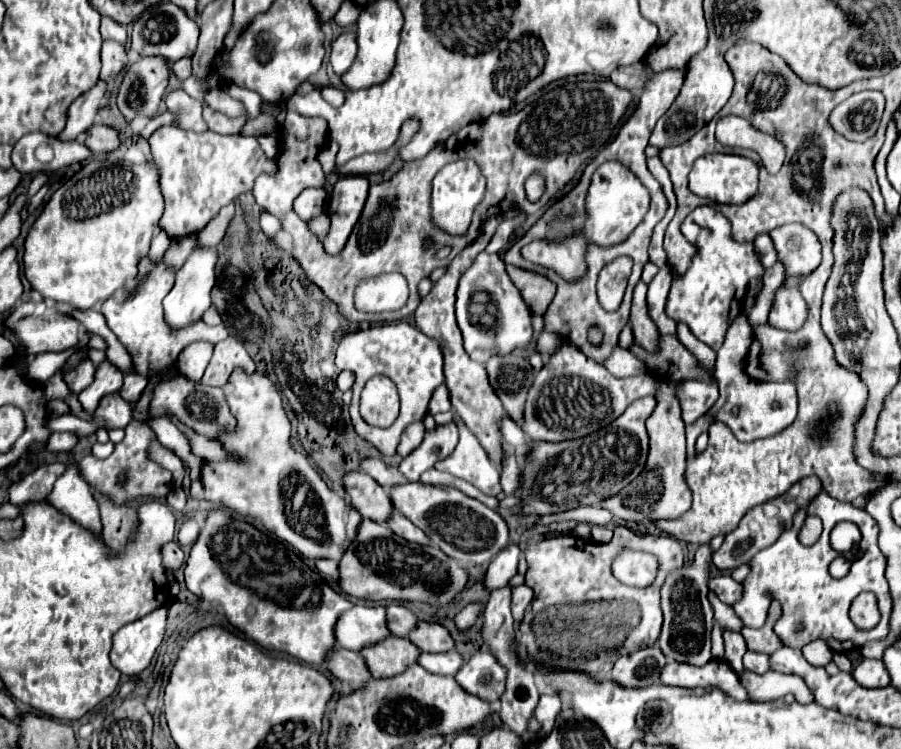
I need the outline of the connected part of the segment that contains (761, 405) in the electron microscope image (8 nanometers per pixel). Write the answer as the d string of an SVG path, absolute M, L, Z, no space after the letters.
M740 315L728 328L725 340L717 351L714 376L718 381L721 396L715 402L715 408L701 416L697 422L687 426L687 456L695 458L695 440L701 432L705 432L713 420L725 422L737 440L753 442L760 438L783 432L783 428L791 426L797 416L797 392L793 382L756 381L745 372L745 358L753 339L752 328L746 316Z

